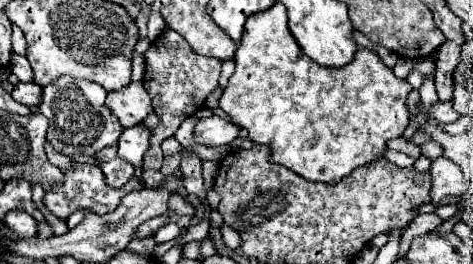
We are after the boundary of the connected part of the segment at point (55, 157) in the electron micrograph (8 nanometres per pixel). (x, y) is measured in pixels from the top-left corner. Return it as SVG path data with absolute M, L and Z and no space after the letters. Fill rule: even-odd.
M46 141L45 151L50 155L50 163L54 163L56 167L62 167L62 169L66 167L66 169L70 169L70 167L76 163L74 159L70 159L70 157L66 157L66 155L58 155L58 153L54 153L48 141Z

